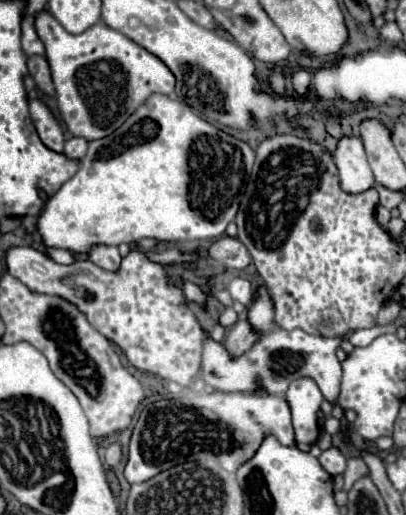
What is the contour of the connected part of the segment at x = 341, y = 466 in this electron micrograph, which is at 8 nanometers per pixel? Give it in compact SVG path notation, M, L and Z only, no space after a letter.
M335 446L323 450L321 456L319 456L319 462L321 462L321 466L323 466L331 476L343 474L343 472L345 472L345 464L347 464L345 456L343 456L341 450L335 448Z

